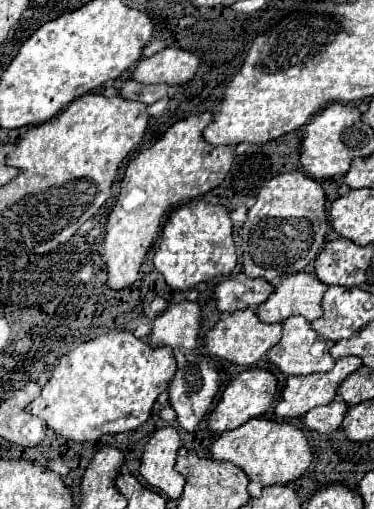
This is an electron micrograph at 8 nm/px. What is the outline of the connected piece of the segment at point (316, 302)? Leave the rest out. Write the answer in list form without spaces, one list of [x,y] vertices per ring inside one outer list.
[[[294,272],[282,278],[282,284],[274,294],[256,308],[262,322],[282,322],[290,316],[304,316],[306,320],[318,320],[322,316],[322,298],[326,284],[314,274]]]

